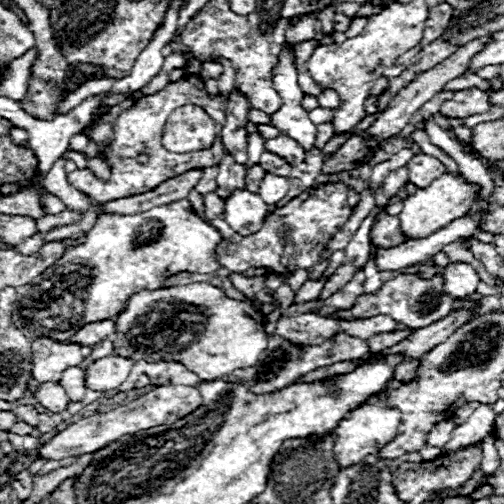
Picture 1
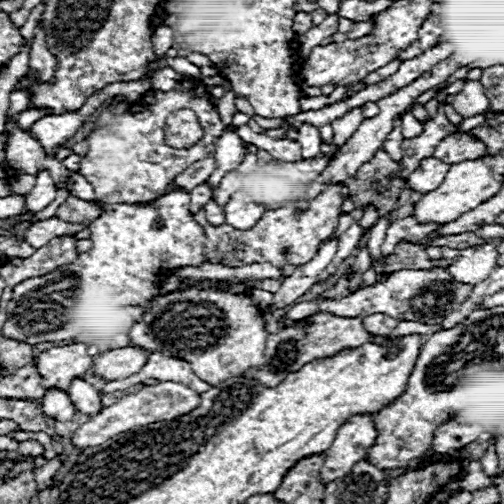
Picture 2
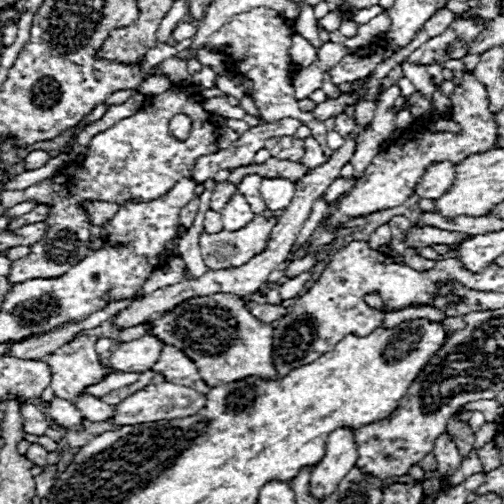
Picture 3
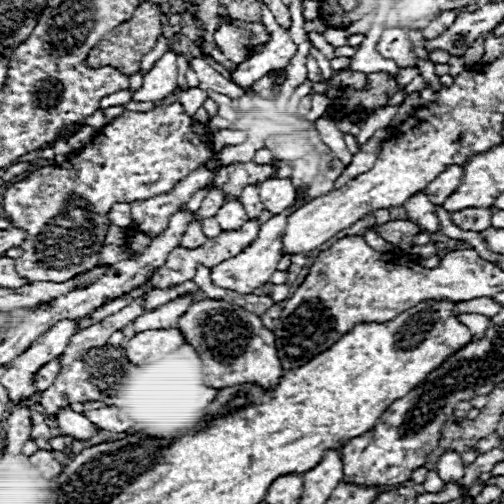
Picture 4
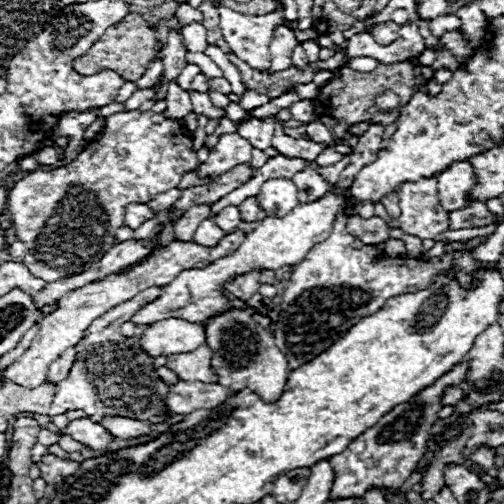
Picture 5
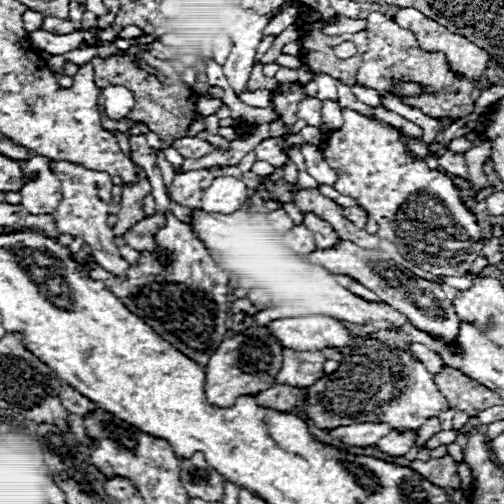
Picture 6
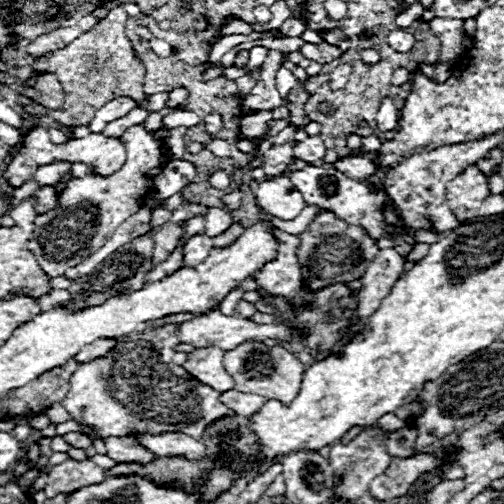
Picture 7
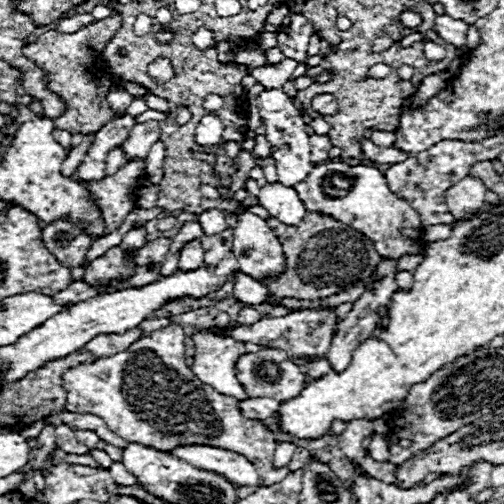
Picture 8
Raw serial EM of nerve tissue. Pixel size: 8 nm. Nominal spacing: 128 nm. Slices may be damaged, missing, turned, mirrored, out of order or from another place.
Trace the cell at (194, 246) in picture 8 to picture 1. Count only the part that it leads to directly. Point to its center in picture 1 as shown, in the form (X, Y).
(214, 204)

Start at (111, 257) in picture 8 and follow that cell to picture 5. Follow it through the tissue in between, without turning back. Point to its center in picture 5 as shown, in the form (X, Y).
(65, 328)

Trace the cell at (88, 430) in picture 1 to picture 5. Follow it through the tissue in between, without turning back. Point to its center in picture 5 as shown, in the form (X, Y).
(185, 398)

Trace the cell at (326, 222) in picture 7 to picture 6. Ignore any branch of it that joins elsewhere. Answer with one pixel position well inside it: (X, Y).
(140, 237)

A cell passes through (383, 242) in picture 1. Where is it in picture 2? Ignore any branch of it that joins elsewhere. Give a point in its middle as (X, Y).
(400, 229)

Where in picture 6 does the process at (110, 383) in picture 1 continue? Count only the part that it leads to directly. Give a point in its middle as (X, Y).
(324, 333)

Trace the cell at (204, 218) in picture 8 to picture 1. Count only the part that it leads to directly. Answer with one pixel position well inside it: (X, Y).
(245, 211)

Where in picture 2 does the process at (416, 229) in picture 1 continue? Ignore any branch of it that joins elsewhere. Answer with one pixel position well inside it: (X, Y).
(469, 185)

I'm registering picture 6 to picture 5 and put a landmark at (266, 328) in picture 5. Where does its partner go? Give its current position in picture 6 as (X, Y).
(237, 328)

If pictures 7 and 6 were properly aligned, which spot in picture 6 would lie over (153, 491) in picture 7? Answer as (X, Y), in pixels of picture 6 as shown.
(350, 491)

